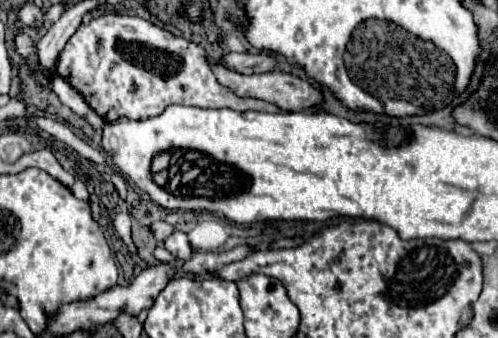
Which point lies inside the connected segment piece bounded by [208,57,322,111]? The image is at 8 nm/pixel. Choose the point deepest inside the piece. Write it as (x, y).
(290, 93)

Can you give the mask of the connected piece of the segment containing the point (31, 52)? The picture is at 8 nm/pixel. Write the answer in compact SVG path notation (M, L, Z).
M18 35L18 37L14 39L14 43L16 43L18 53L20 53L26 61L36 59L36 47L32 45L32 39L30 39L28 35Z

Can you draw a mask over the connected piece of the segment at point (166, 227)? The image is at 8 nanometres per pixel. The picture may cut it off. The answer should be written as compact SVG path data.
M160 221L160 223L152 223L152 225L150 225L150 231L152 231L154 239L156 239L158 243L162 243L162 241L164 241L172 231L174 231L174 225Z

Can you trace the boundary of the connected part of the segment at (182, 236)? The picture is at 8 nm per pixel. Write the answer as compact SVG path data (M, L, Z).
M174 231L166 241L164 241L164 247L176 255L178 259L188 259L192 255L192 247L190 247L190 241L186 237L186 233L182 231Z

